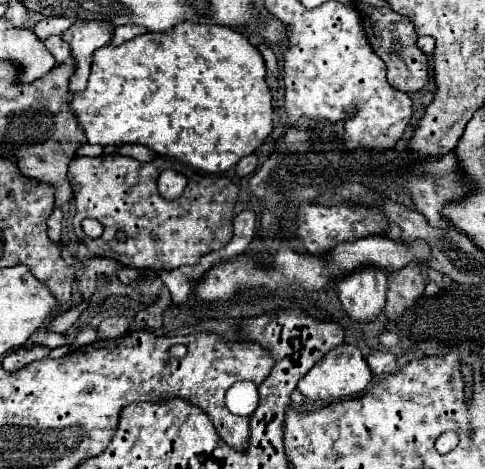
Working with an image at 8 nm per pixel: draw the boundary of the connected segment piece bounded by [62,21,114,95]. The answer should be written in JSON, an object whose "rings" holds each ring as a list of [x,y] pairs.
{"rings":[[[86,21],[86,23],[74,23],[62,35],[62,39],[72,47],[72,57],[76,61],[74,63],[74,73],[70,77],[70,87],[68,87],[70,95],[86,89],[86,81],[88,81],[88,75],[90,75],[92,53],[110,43],[112,31],[114,31],[114,27],[110,23]]]}

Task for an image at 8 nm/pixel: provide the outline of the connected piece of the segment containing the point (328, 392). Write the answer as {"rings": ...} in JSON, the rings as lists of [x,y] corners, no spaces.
{"rings":[[[340,345],[328,351],[304,377],[298,381],[298,391],[308,399],[342,399],[362,393],[372,381],[372,371],[362,357],[360,349],[354,345]]]}

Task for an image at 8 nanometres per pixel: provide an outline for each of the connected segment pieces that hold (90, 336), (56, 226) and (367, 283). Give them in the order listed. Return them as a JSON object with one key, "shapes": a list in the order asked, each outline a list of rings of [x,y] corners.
{"shapes":[[[[86,327],[78,333],[78,337],[74,339],[72,343],[72,349],[74,347],[82,347],[82,345],[88,345],[88,343],[94,343],[96,341],[96,329],[94,327]]],[[[54,207],[50,219],[48,219],[48,235],[52,241],[60,241],[60,231],[62,231],[62,209]]],[[[374,267],[354,271],[336,289],[344,311],[358,323],[372,323],[386,305],[386,273]]]]}

